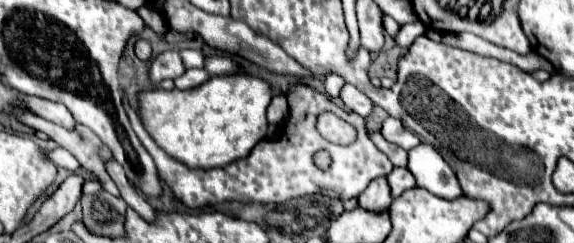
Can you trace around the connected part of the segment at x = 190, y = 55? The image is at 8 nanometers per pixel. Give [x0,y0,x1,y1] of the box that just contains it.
[181,50,203,68]

